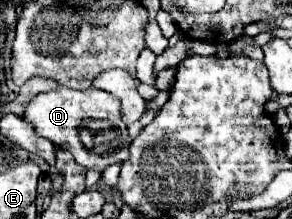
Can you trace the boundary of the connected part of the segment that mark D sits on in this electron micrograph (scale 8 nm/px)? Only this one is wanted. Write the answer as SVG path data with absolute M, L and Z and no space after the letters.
M61 86L59 90L47 92L47 94L37 94L25 108L23 120L31 122L35 126L37 136L43 136L47 140L51 140L55 146L65 148L73 154L73 158L77 160L77 164L81 164L85 170L97 170L103 172L107 166L111 164L121 164L127 160L129 152L107 152L103 156L93 154L91 150L87 150L79 138L79 130L81 130L81 122L83 120L121 120L121 112L119 112L119 102L115 100L113 94L103 92L103 90L71 90L67 86Z

